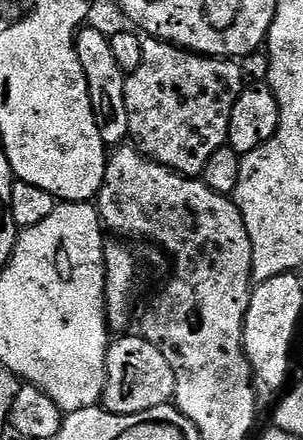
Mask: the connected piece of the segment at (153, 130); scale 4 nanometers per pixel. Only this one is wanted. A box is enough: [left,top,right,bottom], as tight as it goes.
[125,37,246,178]

